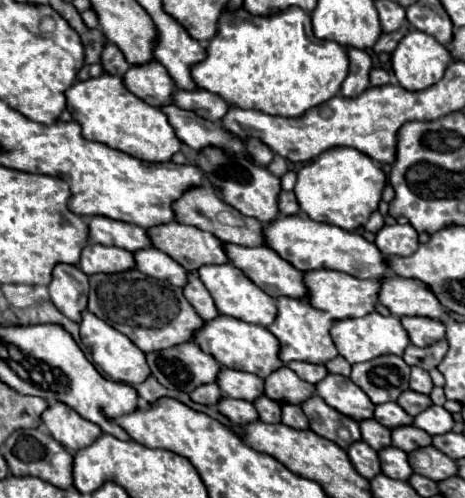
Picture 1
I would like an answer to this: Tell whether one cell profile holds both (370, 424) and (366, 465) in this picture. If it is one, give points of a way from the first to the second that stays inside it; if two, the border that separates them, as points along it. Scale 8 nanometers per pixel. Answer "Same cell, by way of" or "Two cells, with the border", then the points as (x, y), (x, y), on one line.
Two cells, with the border (362, 440), (365, 441), (367, 445), (370, 445), (375, 451), (378, 452)

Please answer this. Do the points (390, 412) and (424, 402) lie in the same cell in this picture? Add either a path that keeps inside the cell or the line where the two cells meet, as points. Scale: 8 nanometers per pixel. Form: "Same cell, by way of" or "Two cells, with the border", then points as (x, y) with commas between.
Two cells, with the border (397, 402), (404, 409), (404, 412), (407, 412), (414, 418)

